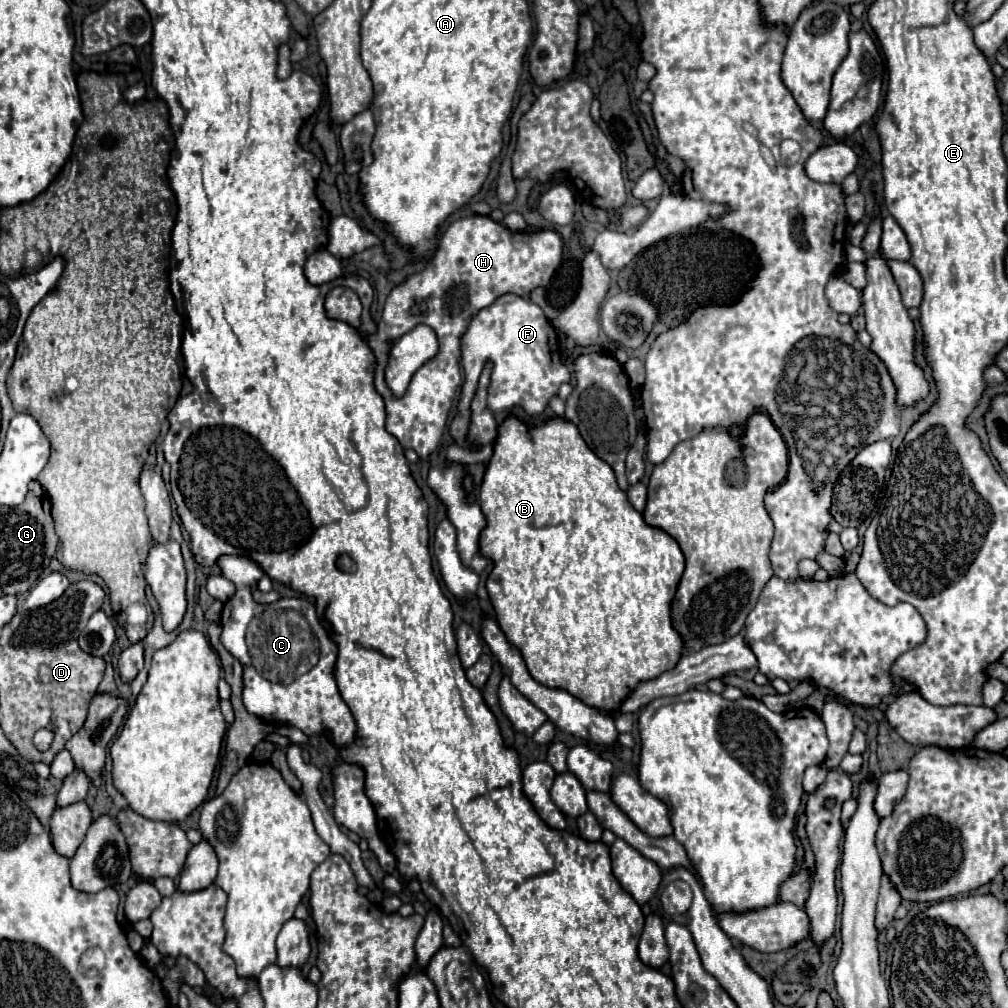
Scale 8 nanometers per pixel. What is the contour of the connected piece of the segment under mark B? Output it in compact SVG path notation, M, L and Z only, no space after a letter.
M512 416L506 418L504 424L500 424L494 454L488 462L488 468L480 486L480 506L488 522L480 536L480 550L482 550L482 556L492 558L494 562L494 570L486 582L486 588L488 588L492 606L496 610L498 626L506 634L508 642L522 652L522 658L534 680L538 680L540 684L548 688L562 688L574 698L582 700L586 706L612 714L612 710L616 710L616 706L620 706L620 702L624 702L624 698L628 698L628 694L640 682L646 682L648 678L658 678L662 672L672 670L672 666L676 666L676 662L680 660L684 652L684 642L672 626L670 604L674 600L678 582L684 572L684 554L670 534L666 534L660 528L648 526L644 522L642 514L636 512L634 506L628 502L626 492L618 488L614 470L586 446L586 442L580 438L572 422L564 418L552 418L544 422L542 426L528 428L518 418L512 418Z

